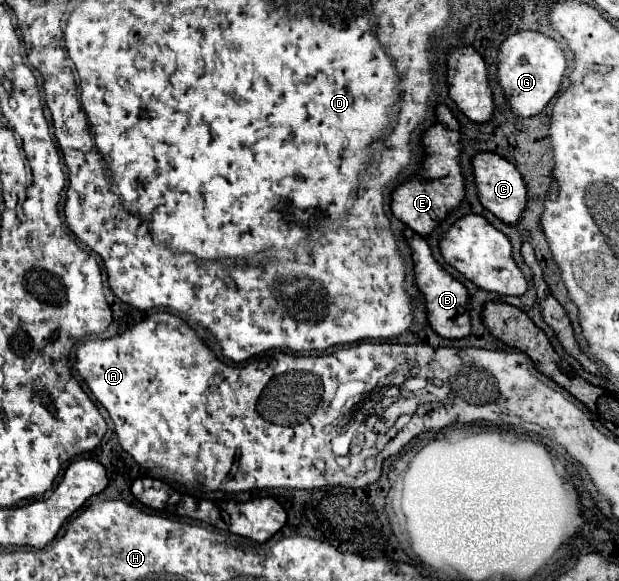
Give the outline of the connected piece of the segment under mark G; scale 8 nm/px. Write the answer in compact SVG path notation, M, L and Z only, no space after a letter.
M520 31L510 35L500 47L498 81L508 97L512 111L520 117L538 115L560 91L566 67L566 51L554 37L540 31Z

